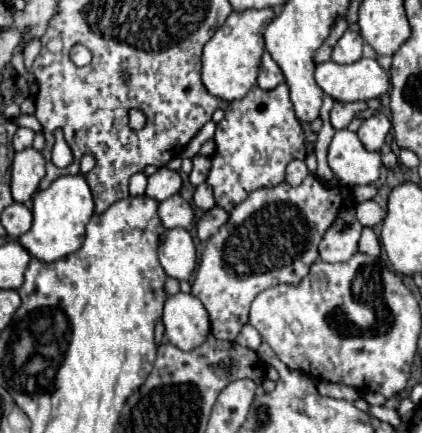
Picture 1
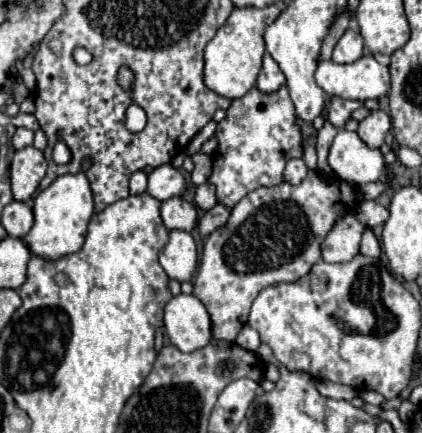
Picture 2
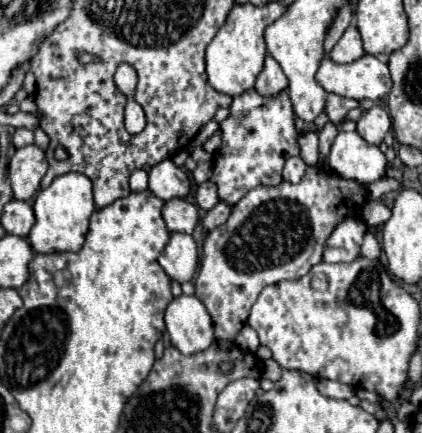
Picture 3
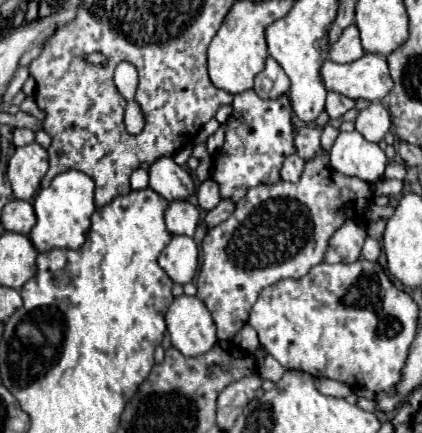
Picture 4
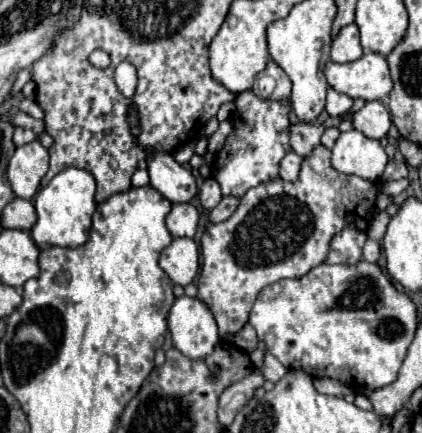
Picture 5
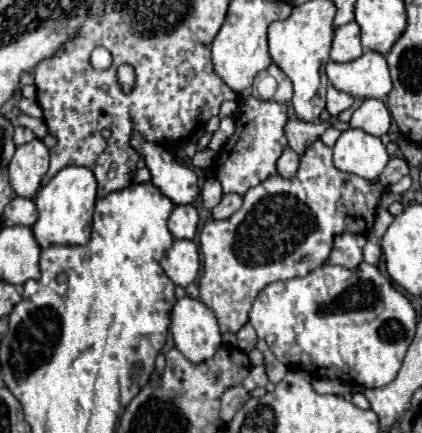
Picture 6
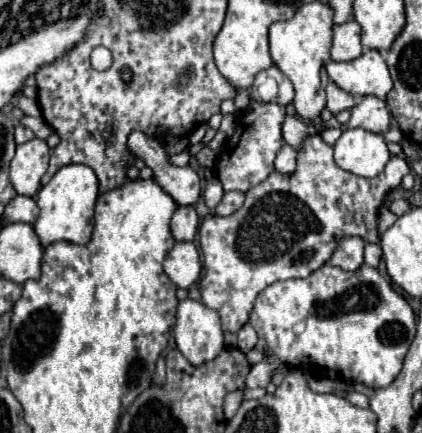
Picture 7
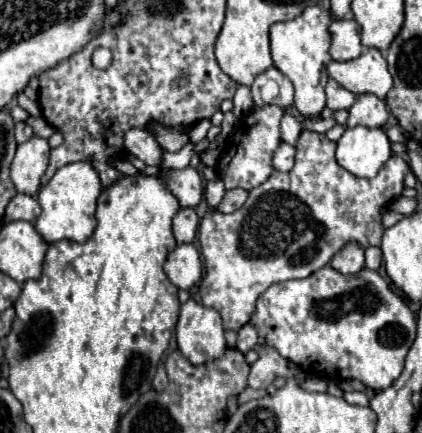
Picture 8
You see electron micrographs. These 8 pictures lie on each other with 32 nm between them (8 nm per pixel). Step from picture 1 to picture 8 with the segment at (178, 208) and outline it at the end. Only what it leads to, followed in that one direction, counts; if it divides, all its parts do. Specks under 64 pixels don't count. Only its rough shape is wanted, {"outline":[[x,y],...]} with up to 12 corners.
{"outline":[[180,208],[172,218],[178,244],[192,242],[198,230],[194,208]]}

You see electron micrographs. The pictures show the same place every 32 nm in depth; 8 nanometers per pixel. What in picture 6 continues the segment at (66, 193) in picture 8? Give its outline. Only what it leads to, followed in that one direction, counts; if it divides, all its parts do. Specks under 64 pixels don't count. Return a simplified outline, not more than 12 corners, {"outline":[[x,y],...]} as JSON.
{"outline":[[60,170],[34,198],[40,248],[88,242],[96,178]]}

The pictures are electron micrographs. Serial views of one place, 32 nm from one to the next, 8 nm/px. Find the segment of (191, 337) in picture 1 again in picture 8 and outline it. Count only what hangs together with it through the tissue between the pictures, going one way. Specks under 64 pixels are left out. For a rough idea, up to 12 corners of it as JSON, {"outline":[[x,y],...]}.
{"outline":[[180,306],[178,350],[196,366],[226,350],[220,314]]}

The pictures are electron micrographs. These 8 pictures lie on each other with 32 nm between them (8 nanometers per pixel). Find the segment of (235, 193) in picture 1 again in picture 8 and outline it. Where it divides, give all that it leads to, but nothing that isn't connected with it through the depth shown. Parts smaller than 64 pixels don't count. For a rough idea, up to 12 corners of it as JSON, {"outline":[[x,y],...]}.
{"outline":[[284,108],[240,118],[216,168],[226,190],[274,170]]}

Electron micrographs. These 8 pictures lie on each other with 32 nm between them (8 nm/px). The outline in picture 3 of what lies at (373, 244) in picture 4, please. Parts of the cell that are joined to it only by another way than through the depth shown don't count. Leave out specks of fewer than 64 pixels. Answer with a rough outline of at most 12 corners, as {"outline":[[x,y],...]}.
{"outline":[[372,232],[364,234],[362,256],[378,258],[380,244]]}

